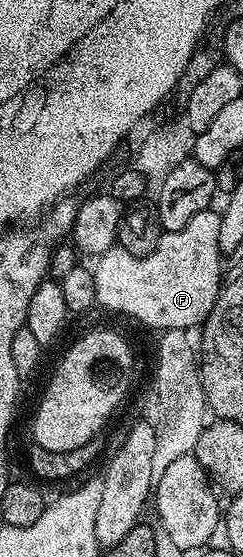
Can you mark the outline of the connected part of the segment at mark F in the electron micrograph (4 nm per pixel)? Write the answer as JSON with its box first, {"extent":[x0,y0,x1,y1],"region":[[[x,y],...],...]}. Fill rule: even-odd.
{"extent":[93,208,223,332],"region":[[[210,208],[199,212],[199,216],[191,216],[191,220],[183,228],[162,233],[155,252],[145,258],[131,256],[119,245],[114,245],[105,254],[96,259],[93,267],[95,280],[95,296],[100,309],[114,310],[117,314],[126,314],[145,326],[154,326],[157,332],[171,329],[192,331],[192,326],[200,327],[205,318],[215,308],[215,300],[221,291],[223,281],[223,251],[219,248],[220,213]]]}

